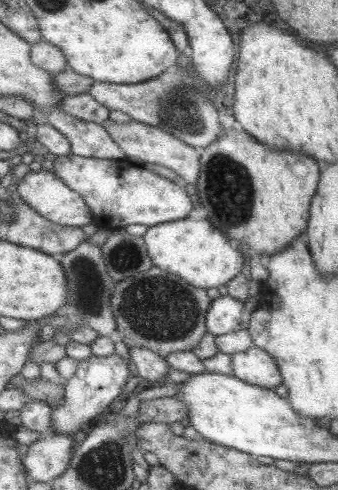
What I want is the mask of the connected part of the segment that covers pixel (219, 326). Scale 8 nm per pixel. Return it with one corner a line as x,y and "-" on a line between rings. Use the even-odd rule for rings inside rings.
227,294
213,300
207,314
207,327
219,337
240,328
244,319
244,301

